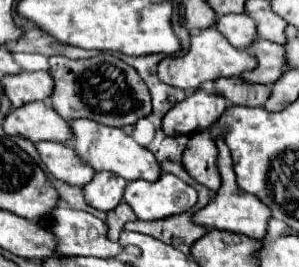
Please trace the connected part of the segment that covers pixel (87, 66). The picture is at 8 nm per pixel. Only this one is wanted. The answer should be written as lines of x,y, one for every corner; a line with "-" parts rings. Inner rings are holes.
99,54
87,60
51,56
49,64
49,74
55,82
49,104
65,120
89,118
105,126
123,126
135,124
139,118
151,112
151,94
143,84
141,76
135,72
135,68
131,68
113,54
109,54
109,60
107,54

